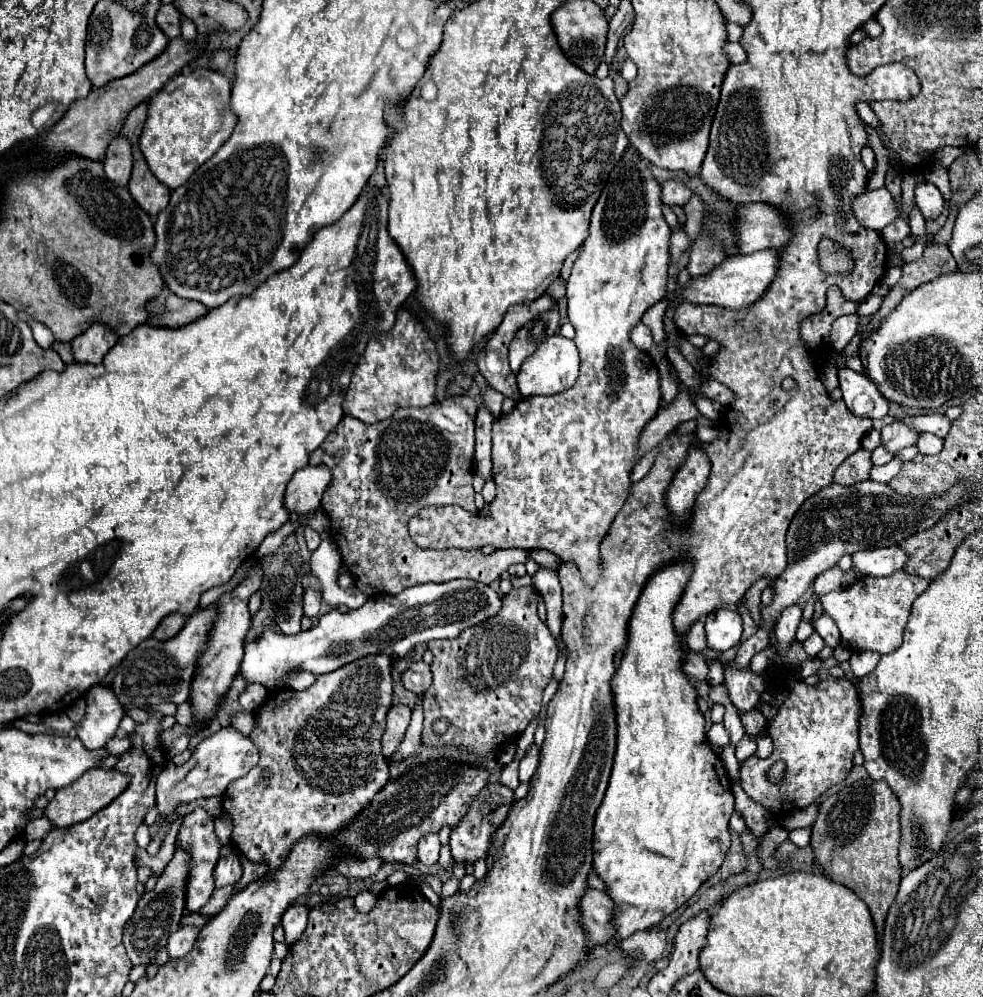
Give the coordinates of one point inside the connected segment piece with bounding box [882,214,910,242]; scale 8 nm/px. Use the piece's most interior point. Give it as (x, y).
(898, 230)

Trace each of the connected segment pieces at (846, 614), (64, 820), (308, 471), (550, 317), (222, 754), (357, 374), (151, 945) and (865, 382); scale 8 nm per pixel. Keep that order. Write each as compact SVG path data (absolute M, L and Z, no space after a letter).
M896 570L890 576L862 576L846 590L832 590L820 596L822 608L834 618L840 628L842 642L850 650L874 650L890 654L902 644L902 634L912 610L912 602L932 584L932 580Z
M94 768L94 770L88 770L76 782L68 784L68 786L62 786L56 792L56 796L50 800L48 808L44 810L44 816L50 818L58 828L66 828L66 826L72 826L76 822L88 820L98 810L108 806L114 798L118 798L128 788L128 784L130 784L130 776L120 772L120 770L116 770L116 768Z
M306 466L298 470L286 488L286 508L296 514L314 512L330 482L332 474L326 466Z
M552 306L548 312L534 316L526 322L514 336L510 344L510 366L514 372L520 370L522 362L538 348L538 342L552 336L560 328L560 312L558 306Z
M224 726L214 735L202 740L196 750L192 752L192 758L184 766L166 764L166 768L158 774L156 780L156 804L160 810L160 820L174 810L178 804L188 804L196 798L208 798L208 796L220 796L226 792L228 784L248 774L258 764L258 748L252 744L252 738L236 730L234 726Z
M396 310L396 322L386 334L370 338L364 354L352 372L352 382L346 390L342 410L348 416L374 424L390 418L398 408L424 408L434 404L434 390L438 378L438 350L424 324L408 310Z
M174 858L168 862L166 870L156 882L156 888L152 892L146 892L132 918L124 926L122 942L126 946L126 954L134 966L148 964L160 950L166 948L166 938L180 928L180 918L184 912L184 898L182 898L182 878L186 878L186 872L182 870L182 862L174 862Z
M838 368L842 398L850 412L854 412L860 418L884 418L890 410L890 400L886 400L878 386L870 382L864 374L856 374L854 370Z

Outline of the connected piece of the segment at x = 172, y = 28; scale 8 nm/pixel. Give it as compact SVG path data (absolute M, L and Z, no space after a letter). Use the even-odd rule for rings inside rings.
M162 4L156 14L156 24L168 38L180 36L180 12L172 4Z

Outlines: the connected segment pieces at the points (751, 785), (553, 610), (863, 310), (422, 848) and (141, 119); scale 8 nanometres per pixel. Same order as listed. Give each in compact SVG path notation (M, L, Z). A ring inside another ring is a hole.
M822 680L818 686L792 686L776 718L768 722L766 728L774 740L774 752L764 760L752 756L740 768L744 792L776 818L792 808L806 808L818 800L830 786L844 780L852 768L852 756L858 750L860 738L860 712L858 692L848 680ZM776 760L784 760L788 766L784 782L778 788L766 788L766 772Z
M540 566L538 572L532 576L534 588L540 592L546 612L548 612L548 630L554 636L554 640L560 640L560 626L562 626L562 588L558 580L558 572L552 568Z
M868 296L868 298L860 304L858 314L860 314L860 316L872 316L872 314L878 312L880 304L882 304L882 298L880 298L880 296Z
M426 834L418 844L418 862L422 862L424 866L436 864L440 848L442 846L440 846L440 840L438 840L438 834Z
M150 100L140 102L134 110L130 110L130 114L128 114L128 118L126 118L126 126L122 128L122 134L130 136L132 144L136 144L138 134L140 134L142 128L144 128L144 122L146 122L146 116L148 116L148 104L150 104Z

